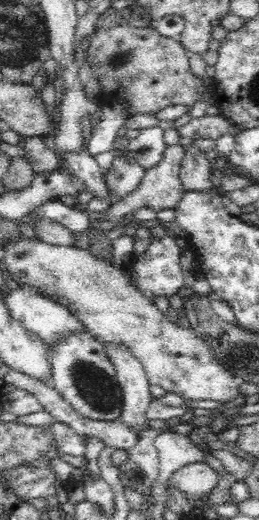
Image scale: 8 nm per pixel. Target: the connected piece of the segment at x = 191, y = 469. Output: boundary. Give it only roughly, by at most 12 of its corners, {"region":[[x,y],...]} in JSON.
{"region":[[206,463],[174,471],[169,485],[194,499],[217,485],[219,474]]}

